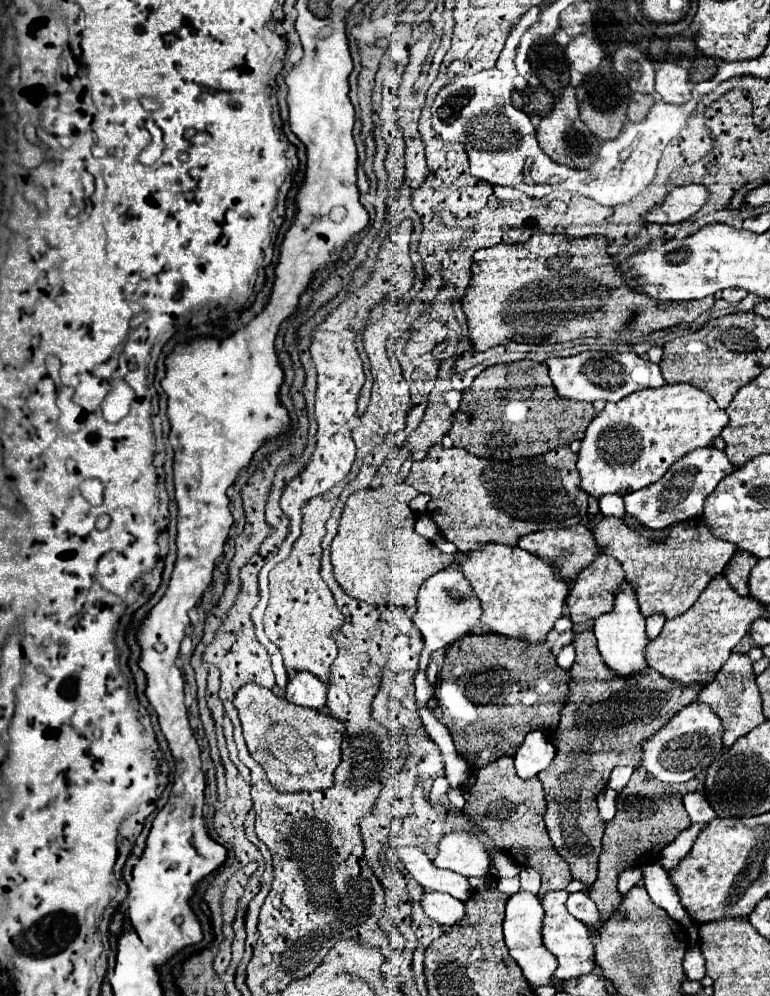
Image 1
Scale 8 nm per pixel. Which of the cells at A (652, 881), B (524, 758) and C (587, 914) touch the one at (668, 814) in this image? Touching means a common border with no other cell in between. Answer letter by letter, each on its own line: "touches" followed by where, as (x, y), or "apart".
A: touches (649, 863)
B: apart
C: touches (596, 906)

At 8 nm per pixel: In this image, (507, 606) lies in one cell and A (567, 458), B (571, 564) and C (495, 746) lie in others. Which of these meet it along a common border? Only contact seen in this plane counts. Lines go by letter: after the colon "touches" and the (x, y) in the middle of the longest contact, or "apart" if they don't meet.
A: touches (486, 544)
B: touches (545, 560)
C: touches (517, 639)

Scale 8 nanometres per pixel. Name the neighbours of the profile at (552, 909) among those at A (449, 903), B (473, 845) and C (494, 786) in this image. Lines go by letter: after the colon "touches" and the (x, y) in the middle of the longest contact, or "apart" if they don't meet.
A: apart
B: apart
C: touches (551, 891)

